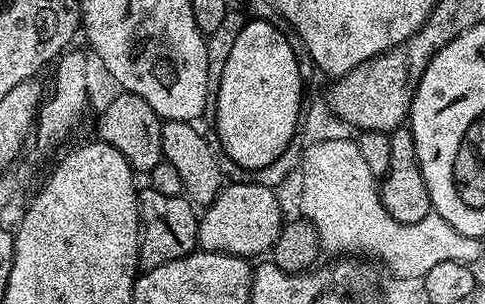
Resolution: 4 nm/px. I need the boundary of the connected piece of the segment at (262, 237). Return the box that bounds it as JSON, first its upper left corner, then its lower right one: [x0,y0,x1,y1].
[198,181,284,259]

